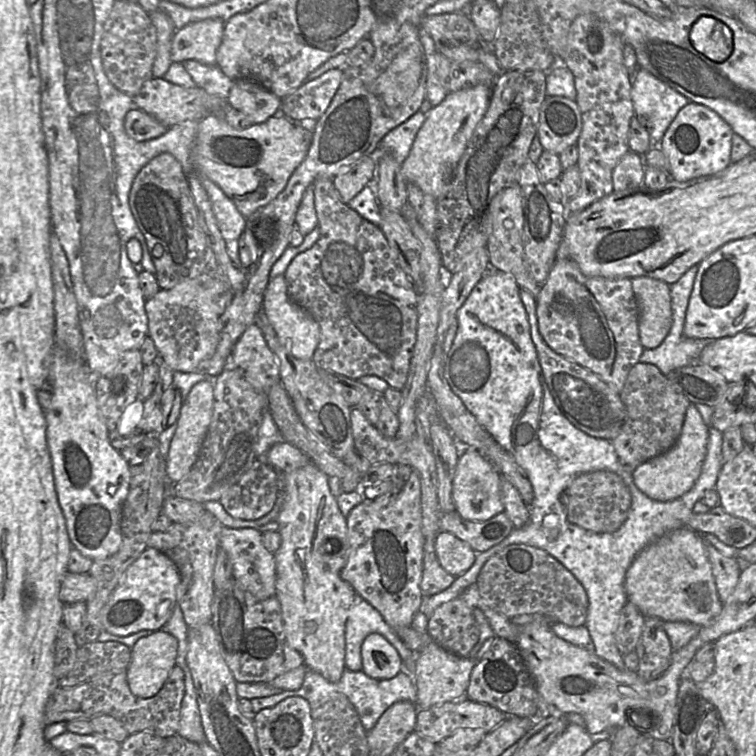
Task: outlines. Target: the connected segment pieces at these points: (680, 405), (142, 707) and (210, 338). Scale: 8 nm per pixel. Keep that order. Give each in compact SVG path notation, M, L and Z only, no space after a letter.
M640 362L630 370L620 397L626 408L626 420L612 443L625 470L633 473L642 463L673 447L681 434L686 410L691 403L655 365Z
M175 664L161 689L148 698L137 697L131 692L127 681L127 669L103 672L72 687L58 686L46 705L45 723L48 726L56 722L91 719L96 715L107 714L122 722L129 734L149 730L168 738L178 732L184 697L184 677L183 669Z
M185 280L171 289L160 289L145 301L148 336L158 351L158 359L173 371L199 372L199 364L216 351L221 330L221 315L195 280Z

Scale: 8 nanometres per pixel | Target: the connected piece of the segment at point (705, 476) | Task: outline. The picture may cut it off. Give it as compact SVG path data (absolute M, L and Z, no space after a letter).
M713 426L709 427L707 455L703 462L701 473L694 486L681 497L687 509L700 501L705 492L716 487L718 475L722 468L723 433Z

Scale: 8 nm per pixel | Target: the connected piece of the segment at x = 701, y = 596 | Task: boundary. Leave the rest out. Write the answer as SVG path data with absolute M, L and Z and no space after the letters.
M687 527L666 533L637 554L626 572L625 590L628 601L645 617L656 617L663 622L705 626L720 615L723 607L705 539Z

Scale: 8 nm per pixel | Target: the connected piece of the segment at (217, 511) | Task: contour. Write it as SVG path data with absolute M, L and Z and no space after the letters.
M276 470L276 471L278 474L278 498L273 509L263 517L253 520L235 518L225 510L225 508L223 507L223 505L219 500L204 503L203 504L204 508L207 511L211 512L215 517L217 517L224 526L231 528L245 528L245 527L259 528L260 526L274 519L277 519L277 516L279 515L279 512L284 502L285 472L283 470Z

